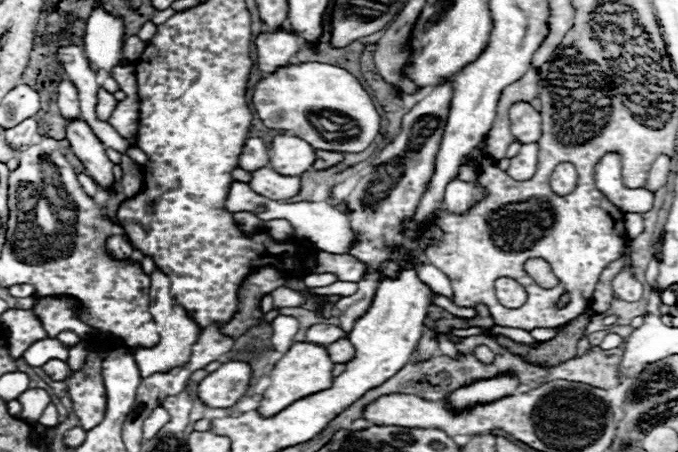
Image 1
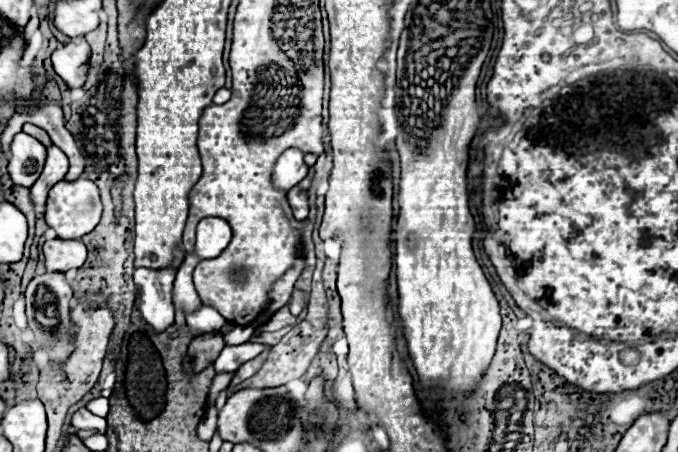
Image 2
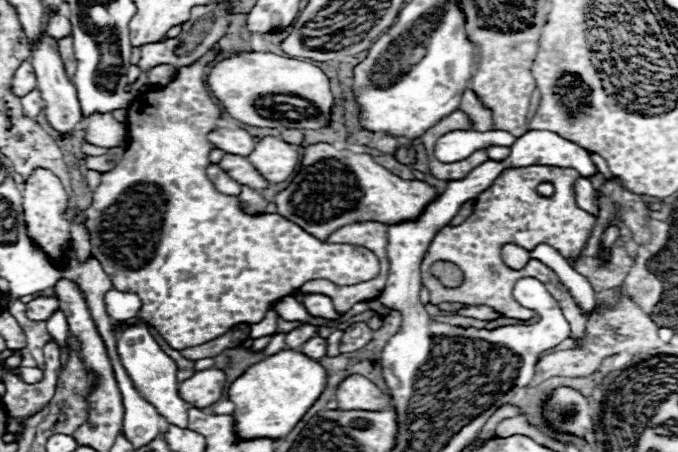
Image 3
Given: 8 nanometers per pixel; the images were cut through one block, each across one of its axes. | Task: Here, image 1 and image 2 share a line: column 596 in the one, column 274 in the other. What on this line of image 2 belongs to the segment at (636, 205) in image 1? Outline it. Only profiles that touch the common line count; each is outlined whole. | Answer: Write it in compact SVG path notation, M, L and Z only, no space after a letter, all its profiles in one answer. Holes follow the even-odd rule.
M288 148L284 150L276 164L274 164L274 172L272 172L272 184L276 188L282 188L282 190L290 190L294 188L304 176L308 174L308 168L304 164L304 154L296 148Z

